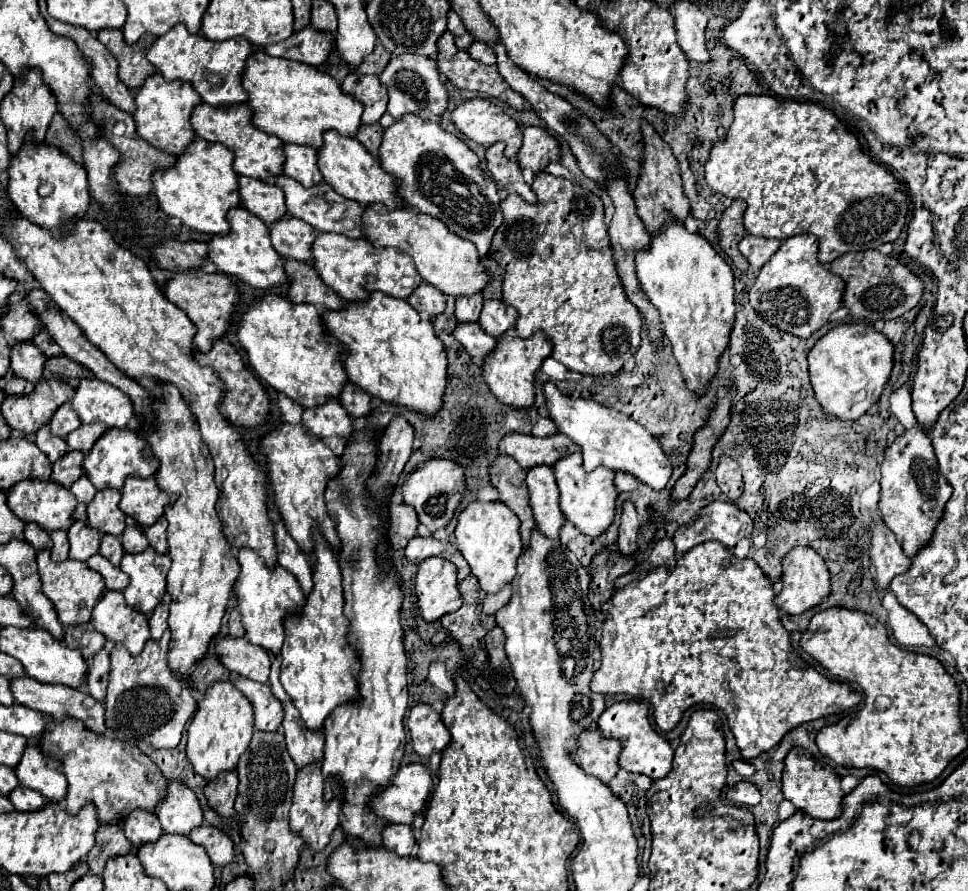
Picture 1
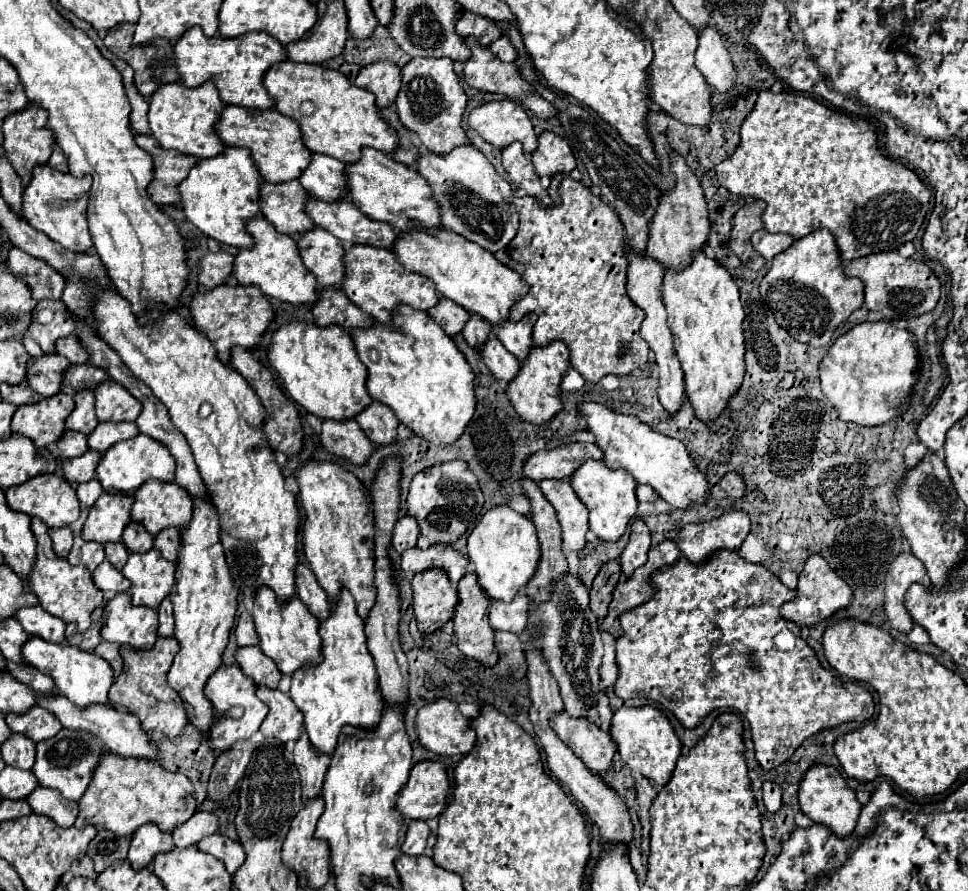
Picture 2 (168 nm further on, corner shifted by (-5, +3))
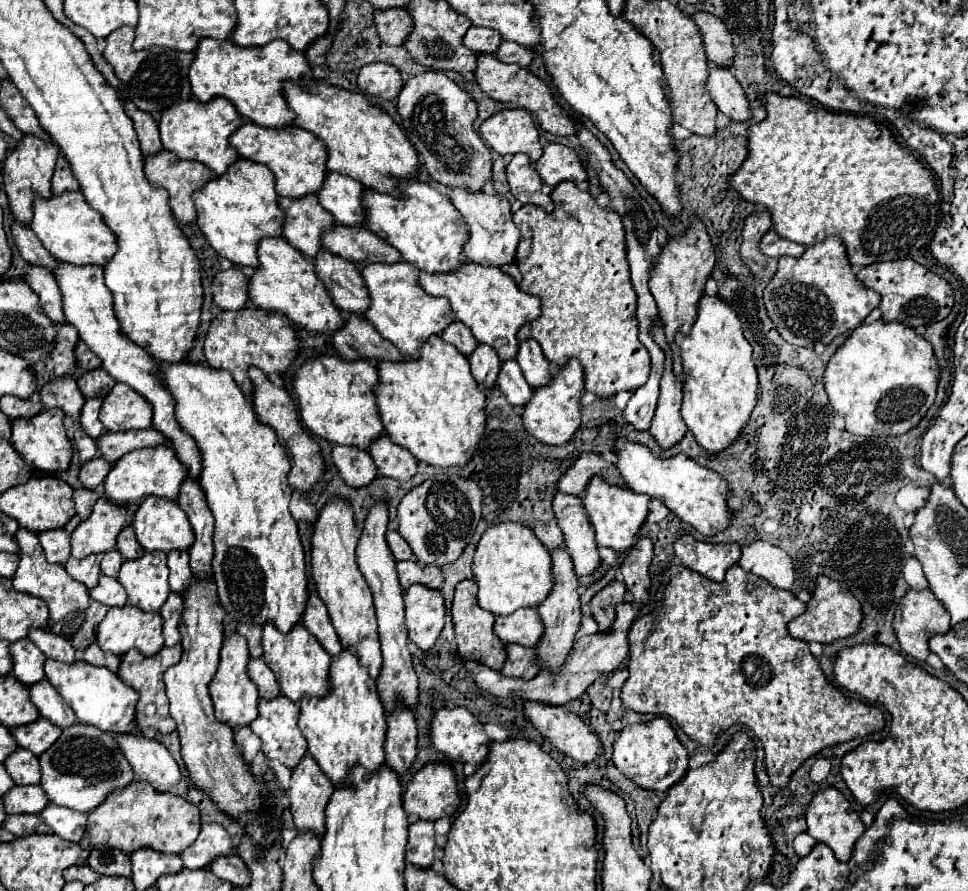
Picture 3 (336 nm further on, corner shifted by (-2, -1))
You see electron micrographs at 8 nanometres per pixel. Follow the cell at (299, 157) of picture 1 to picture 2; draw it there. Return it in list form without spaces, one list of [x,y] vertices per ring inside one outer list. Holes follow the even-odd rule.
[[[311,154],[309,166],[301,172],[301,186],[313,196],[335,202],[347,196],[347,182],[343,176],[343,164],[325,154]]]

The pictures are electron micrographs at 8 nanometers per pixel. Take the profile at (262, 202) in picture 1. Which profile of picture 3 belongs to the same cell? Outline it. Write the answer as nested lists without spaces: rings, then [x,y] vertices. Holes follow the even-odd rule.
[[[314,194],[300,200],[280,198],[280,206],[286,212],[284,238],[300,250],[304,256],[314,258],[322,246],[322,234],[334,226],[334,218],[326,212]]]

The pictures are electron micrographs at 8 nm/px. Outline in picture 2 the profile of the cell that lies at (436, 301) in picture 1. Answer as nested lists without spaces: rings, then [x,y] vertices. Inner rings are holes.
[[[439,296],[437,300],[437,306],[433,310],[427,310],[427,314],[449,334],[449,336],[455,336],[463,330],[465,322],[469,320],[469,312],[461,306],[457,306],[453,300],[449,298],[443,298]]]

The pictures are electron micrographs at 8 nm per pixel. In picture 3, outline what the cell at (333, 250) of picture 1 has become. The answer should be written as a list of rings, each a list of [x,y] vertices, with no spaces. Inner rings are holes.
[[[408,262],[368,264],[362,270],[372,298],[372,304],[366,312],[366,320],[370,320],[374,328],[408,358],[420,358],[420,346],[430,336],[440,336],[442,330],[446,330],[446,326],[454,322],[450,302],[446,298],[434,298],[426,294],[418,284],[418,274],[420,270],[416,266],[410,266]]]

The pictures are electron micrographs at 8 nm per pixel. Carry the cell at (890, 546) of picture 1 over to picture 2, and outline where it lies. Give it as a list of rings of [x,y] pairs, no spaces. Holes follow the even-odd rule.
[[[899,552],[897,558],[891,562],[885,578],[885,614],[891,628],[901,632],[909,632],[913,626],[913,618],[903,606],[903,594],[913,582],[931,586],[923,562],[917,560],[913,554]]]

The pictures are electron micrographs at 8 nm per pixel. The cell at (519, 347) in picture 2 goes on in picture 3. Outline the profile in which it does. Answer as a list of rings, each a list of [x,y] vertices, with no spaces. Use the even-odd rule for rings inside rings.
[[[534,340],[520,342],[516,362],[520,364],[524,378],[528,380],[528,384],[532,388],[542,388],[542,386],[550,384],[550,380],[552,380],[550,362],[544,358],[538,342],[534,342]]]

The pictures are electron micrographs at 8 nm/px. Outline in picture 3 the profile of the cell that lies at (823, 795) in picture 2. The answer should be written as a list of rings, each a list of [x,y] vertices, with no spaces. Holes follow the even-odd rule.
[[[828,788],[824,792],[818,792],[806,812],[806,822],[808,822],[808,834],[816,840],[822,842],[826,846],[832,848],[834,856],[840,862],[848,862],[852,852],[854,852],[854,844],[858,842],[858,838],[864,834],[864,824],[858,816],[858,812],[848,812],[850,810],[850,802],[844,798],[844,794],[836,788]]]

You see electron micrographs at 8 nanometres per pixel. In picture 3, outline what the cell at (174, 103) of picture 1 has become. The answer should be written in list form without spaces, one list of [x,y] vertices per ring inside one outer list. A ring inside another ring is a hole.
[[[214,98],[212,102],[206,104],[198,100],[188,100],[188,102],[178,102],[162,112],[160,138],[164,150],[170,150],[184,160],[198,160],[208,168],[212,168],[216,174],[226,174],[230,162],[236,162],[240,158],[234,146],[230,144],[230,136],[244,122],[246,122],[244,116],[238,114],[236,108],[226,98]]]

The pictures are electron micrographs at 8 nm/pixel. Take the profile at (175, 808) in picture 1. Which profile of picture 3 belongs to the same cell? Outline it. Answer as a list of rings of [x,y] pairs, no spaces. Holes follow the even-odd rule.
[[[204,824],[194,846],[186,848],[180,858],[188,870],[208,868],[218,856],[236,854],[230,834],[220,824]]]

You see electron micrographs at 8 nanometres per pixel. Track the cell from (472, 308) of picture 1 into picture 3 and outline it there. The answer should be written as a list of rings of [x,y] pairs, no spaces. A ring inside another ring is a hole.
[[[478,344],[478,348],[474,350],[474,354],[468,360],[470,360],[470,368],[472,368],[476,382],[484,390],[496,388],[496,378],[498,378],[498,370],[500,370],[498,354],[490,346]]]

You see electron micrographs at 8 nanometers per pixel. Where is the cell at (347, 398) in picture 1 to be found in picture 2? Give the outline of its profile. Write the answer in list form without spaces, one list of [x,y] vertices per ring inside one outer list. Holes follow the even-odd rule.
[[[373,400],[365,410],[361,410],[361,414],[357,414],[355,420],[373,444],[389,444],[397,436],[399,422],[393,410],[389,410],[389,406],[377,400]]]

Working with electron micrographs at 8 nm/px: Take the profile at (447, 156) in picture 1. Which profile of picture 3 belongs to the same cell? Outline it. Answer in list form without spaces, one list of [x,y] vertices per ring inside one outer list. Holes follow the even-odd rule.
[[[454,188],[450,190],[450,200],[454,204],[454,208],[464,216],[468,228],[470,228],[470,238],[464,246],[464,254],[482,266],[504,266],[504,264],[512,264],[516,258],[516,248],[520,242],[520,230],[514,226],[512,222],[512,212],[510,212],[510,204],[504,196],[498,194],[472,194],[468,190],[462,188]]]

